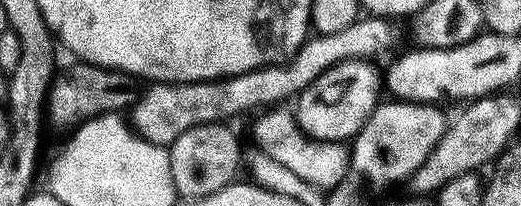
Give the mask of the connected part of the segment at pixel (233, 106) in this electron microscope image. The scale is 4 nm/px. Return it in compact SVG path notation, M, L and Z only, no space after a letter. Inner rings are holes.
M361 16L343 32L310 37L293 53L288 62L276 66L261 66L246 74L235 74L232 78L219 78L212 82L163 82L150 85L150 90L138 97L131 107L131 124L141 137L156 146L168 147L183 132L196 126L224 123L225 118L245 114L248 110L260 111L273 108L296 99L297 95L312 84L323 72L340 62L373 60L393 42L393 30L388 21L376 16Z

